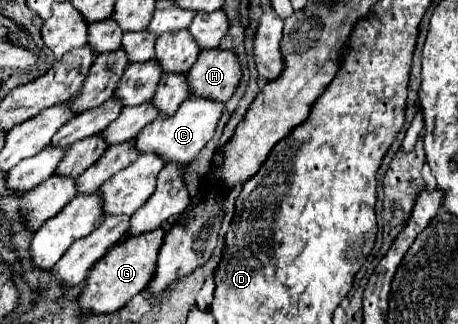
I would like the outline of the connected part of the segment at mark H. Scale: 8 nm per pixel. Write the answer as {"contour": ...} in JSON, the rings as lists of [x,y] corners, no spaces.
{"contour":[[[202,50],[188,72],[190,94],[226,102],[234,94],[240,76],[242,70],[232,50]]]}

